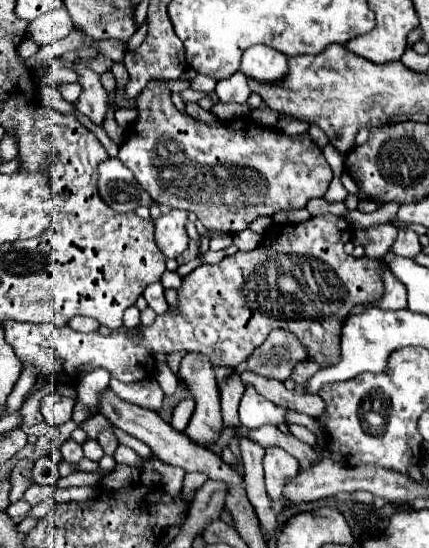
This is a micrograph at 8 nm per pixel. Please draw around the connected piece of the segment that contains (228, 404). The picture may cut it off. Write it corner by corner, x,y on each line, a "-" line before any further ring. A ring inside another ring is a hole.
233,373
227,381
221,383
221,409
223,409
223,423
239,427
239,417
237,417
237,405
243,395
243,383
237,373

